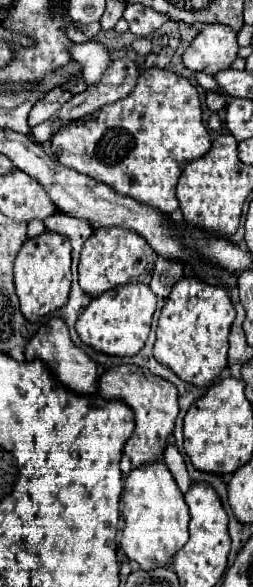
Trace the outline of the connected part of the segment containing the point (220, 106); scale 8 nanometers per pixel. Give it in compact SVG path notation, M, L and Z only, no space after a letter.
M207 92L207 106L209 106L209 110L221 114L227 106L227 96L219 94L219 92Z

